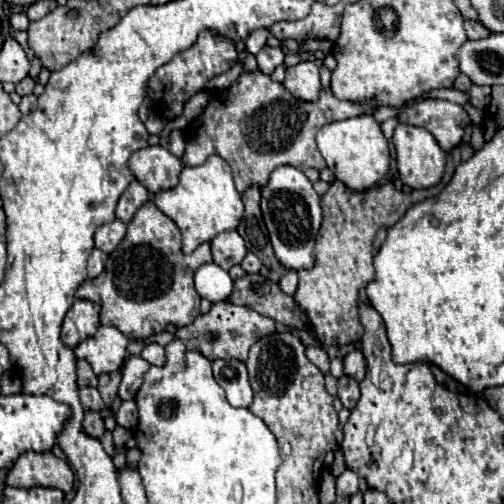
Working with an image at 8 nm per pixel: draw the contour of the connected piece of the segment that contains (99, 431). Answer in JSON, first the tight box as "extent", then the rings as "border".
{"extent":[83,412,105,438],"border":[[[85,412],[85,420],[83,420],[83,432],[91,438],[101,438],[105,434],[105,426],[103,426],[103,418],[99,412]]]}

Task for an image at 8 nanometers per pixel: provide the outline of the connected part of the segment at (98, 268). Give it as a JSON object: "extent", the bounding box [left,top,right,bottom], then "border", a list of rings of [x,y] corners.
{"extent":[89,248,105,278],"border":[[[95,248],[89,256],[89,278],[97,278],[103,272],[103,264],[105,264],[105,254]]]}

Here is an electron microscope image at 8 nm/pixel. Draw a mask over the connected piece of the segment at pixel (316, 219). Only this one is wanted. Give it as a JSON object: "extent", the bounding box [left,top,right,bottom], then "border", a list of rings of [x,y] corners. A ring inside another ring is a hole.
{"extent":[261,166,321,270],"border":[[[295,166],[275,168],[269,182],[261,188],[261,212],[277,260],[287,270],[313,268],[315,234],[321,226],[321,204],[309,178]]]}

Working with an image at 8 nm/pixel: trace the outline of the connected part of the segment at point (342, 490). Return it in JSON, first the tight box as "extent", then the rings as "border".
{"extent":[337,470,359,496],"border":[[[345,470],[339,478],[337,478],[337,494],[341,496],[353,496],[359,490],[359,476],[351,470]]]}

